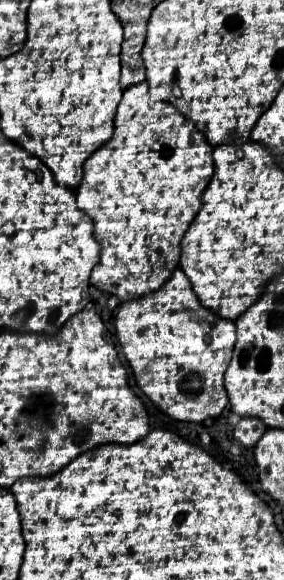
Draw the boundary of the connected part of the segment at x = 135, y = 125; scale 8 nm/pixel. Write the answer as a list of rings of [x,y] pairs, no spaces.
[[[142,81],[124,89],[114,119],[114,135],[84,163],[84,175],[76,187],[78,209],[94,221],[94,235],[100,243],[100,261],[92,269],[90,283],[102,291],[128,301],[160,287],[178,267],[180,241],[200,209],[200,197],[212,179],[212,145],[172,103],[150,101],[148,83]]]

